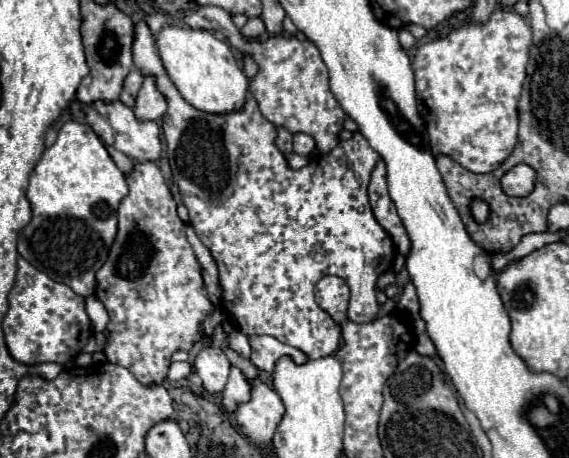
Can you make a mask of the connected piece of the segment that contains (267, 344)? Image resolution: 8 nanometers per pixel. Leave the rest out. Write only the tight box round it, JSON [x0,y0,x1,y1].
[249,335,307,373]

